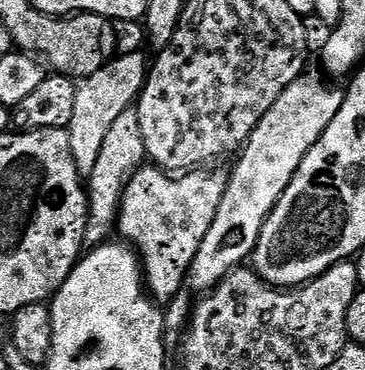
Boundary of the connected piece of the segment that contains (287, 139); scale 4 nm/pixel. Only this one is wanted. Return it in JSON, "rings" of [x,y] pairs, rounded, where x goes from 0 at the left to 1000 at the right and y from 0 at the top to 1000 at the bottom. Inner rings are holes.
{"rings":[[[825,203],[764,254],[753,286],[721,308],[647,424],[649,449],[625,473],[627,497],[616,505],[611,546],[600,546],[589,600],[578,600],[578,622],[567,622],[567,643],[556,643],[545,686],[534,686],[534,708],[518,724],[515,786],[570,792],[625,735],[663,722],[690,695],[710,632],[742,568],[753,568],[764,535],[775,535],[775,514],[797,503],[808,459],[819,459],[852,395],[863,395],[896,341],[907,341],[907,319],[929,308],[945,249],[899,238],[847,203]]]}

